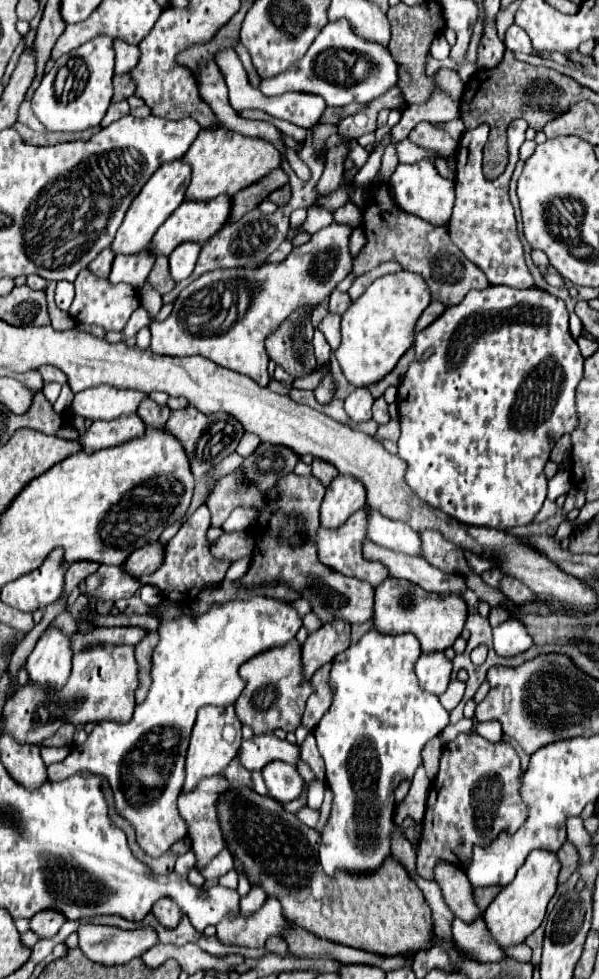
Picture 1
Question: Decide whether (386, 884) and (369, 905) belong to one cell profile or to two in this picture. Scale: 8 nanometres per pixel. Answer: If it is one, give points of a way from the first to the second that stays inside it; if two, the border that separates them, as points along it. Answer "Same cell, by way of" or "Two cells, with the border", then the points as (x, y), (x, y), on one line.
Same cell, by way of (374, 895)

